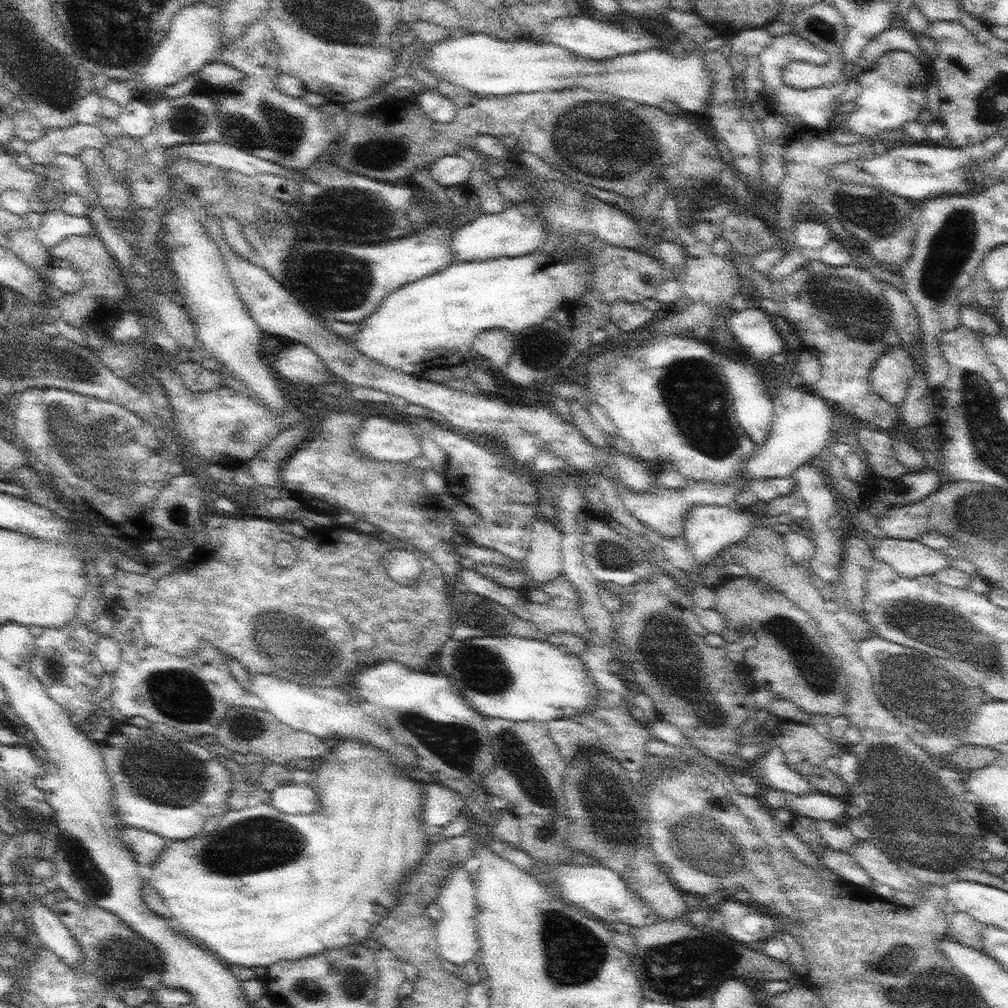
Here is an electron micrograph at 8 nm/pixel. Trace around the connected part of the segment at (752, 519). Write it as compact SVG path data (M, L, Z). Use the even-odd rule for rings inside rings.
M699 505L695 507L686 517L683 535L687 540L696 563L698 565L709 565L721 550L731 544L742 542L756 527L760 527L760 517L746 513L737 506L709 506Z

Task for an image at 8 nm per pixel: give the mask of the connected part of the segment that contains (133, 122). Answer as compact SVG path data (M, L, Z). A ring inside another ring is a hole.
M133 99L127 106L121 108L116 122L128 136L149 141L155 125L152 106Z

